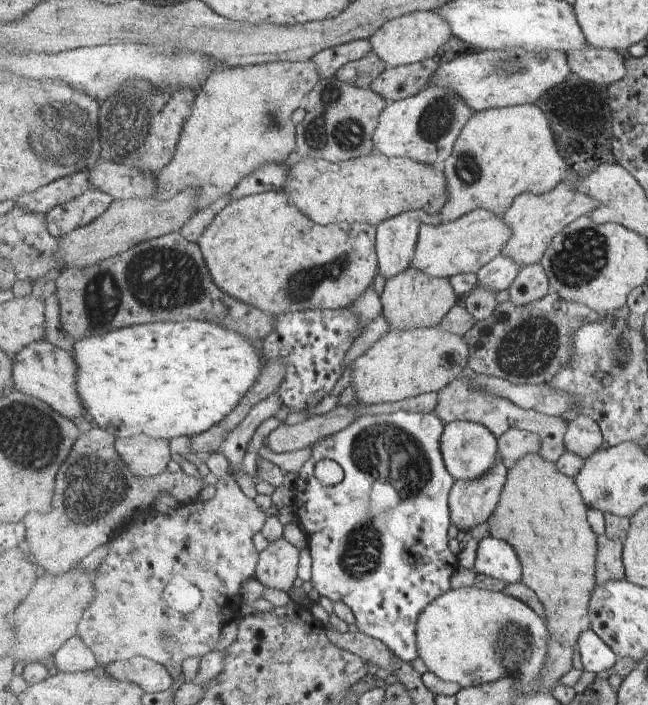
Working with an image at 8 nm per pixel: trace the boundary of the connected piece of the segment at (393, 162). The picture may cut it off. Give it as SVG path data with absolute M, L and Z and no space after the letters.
M381 152L353 158L331 164L325 159L302 157L292 166L290 180L286 182L287 194L299 210L319 224L337 224L337 222L369 223L377 228L383 221L402 215L407 211L423 209L432 215L441 214L442 208L449 202L448 180L442 167L419 162L411 157L390 157Z

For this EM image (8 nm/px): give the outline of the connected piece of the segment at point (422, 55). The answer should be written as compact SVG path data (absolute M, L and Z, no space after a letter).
M417 11L386 22L370 39L373 52L377 53L387 67L400 67L425 59L440 58L441 46L454 35L450 22L437 11Z

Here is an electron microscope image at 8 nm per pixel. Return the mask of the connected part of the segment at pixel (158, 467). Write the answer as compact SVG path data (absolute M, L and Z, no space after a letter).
M141 434L116 439L116 449L139 478L157 477L171 462L170 439Z

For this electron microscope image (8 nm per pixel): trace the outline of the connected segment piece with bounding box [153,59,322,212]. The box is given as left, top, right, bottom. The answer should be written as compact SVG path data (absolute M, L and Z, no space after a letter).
M313 59L214 69L193 100L191 118L181 132L173 160L157 173L159 186L153 197L162 201L171 200L186 188L197 188L202 192L197 202L200 207L195 208L195 212L198 212L215 200L231 194L242 178L254 173L261 165L285 162L291 152L298 150L298 125L293 122L293 114L305 107L308 94L321 78L318 64Z

